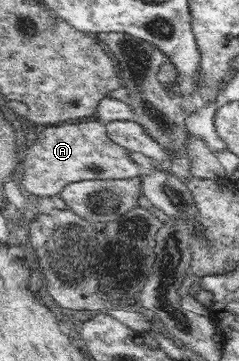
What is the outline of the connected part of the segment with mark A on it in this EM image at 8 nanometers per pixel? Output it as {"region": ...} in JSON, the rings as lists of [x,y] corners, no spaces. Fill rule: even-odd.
{"region":[[[90,120],[89,122],[81,122],[79,124],[67,122],[50,126],[42,132],[38,132],[38,140],[36,144],[27,149],[24,164],[24,176],[21,183],[26,191],[31,193],[31,197],[39,200],[43,197],[56,197],[70,185],[70,183],[78,183],[78,181],[92,180],[124,180],[132,178],[140,178],[144,172],[140,165],[132,158],[130,151],[124,147],[114,143],[106,132],[106,126],[103,121]]]}

